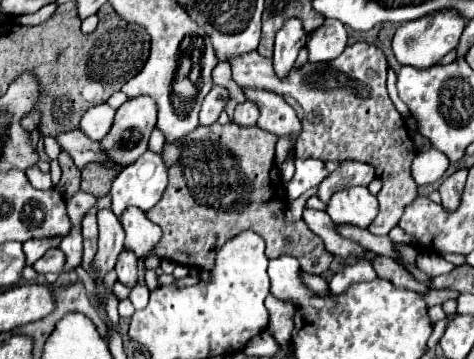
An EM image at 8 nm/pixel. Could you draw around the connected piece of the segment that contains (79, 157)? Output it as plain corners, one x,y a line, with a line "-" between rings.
68,130
58,134
58,146
66,150
78,168
84,168
88,162
104,162
104,154
100,152
100,144
86,138
80,130

